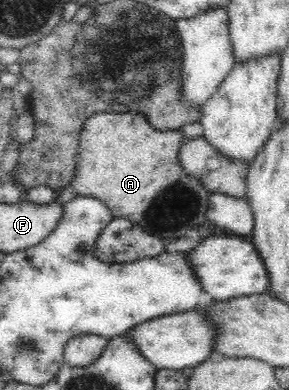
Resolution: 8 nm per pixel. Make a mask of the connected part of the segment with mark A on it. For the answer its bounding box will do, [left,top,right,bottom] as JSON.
[68,112,210,242]

